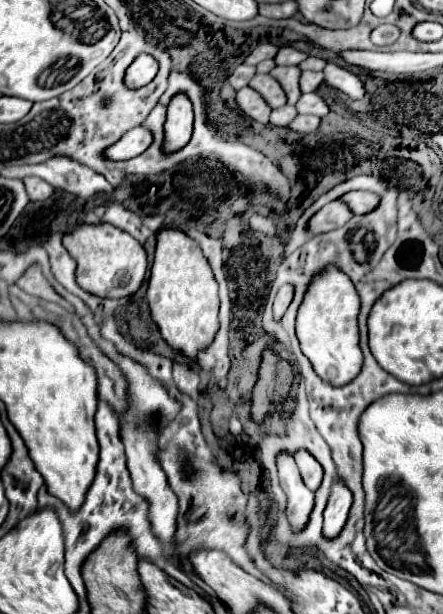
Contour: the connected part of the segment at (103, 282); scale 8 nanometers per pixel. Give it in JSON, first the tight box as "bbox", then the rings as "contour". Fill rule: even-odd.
{"bbox":[62,222,148,298],"contour":[[[108,222],[80,224],[72,232],[62,236],[62,244],[76,260],[76,282],[90,294],[102,298],[122,298],[134,294],[144,282],[148,260],[142,244],[128,232],[114,228]]]}

